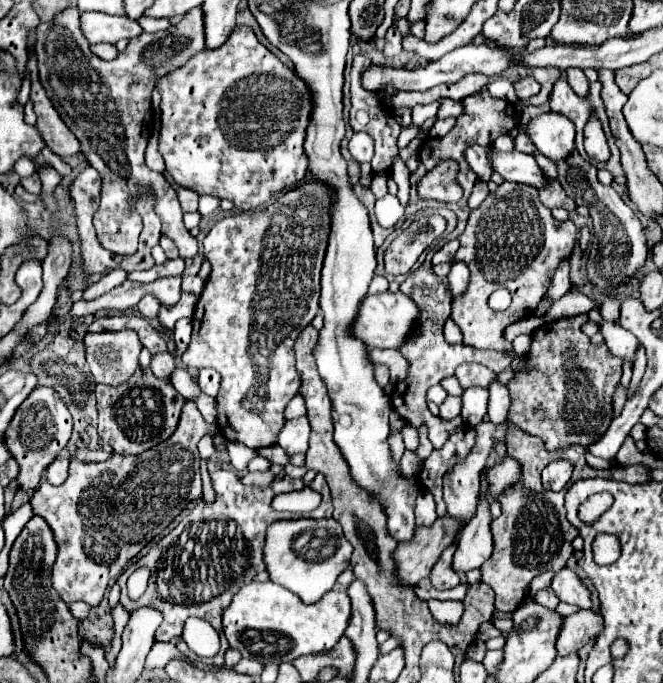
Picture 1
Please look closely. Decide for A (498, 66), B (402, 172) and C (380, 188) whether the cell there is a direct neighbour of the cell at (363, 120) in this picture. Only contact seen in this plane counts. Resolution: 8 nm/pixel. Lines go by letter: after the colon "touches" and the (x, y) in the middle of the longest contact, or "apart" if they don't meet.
A: touches (362, 83)
B: touches (392, 163)
C: touches (382, 171)

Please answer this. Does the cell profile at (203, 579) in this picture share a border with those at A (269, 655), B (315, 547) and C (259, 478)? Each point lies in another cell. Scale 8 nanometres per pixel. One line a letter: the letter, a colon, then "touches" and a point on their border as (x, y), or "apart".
A: touches (225, 609)
B: touches (262, 543)
C: touches (256, 485)

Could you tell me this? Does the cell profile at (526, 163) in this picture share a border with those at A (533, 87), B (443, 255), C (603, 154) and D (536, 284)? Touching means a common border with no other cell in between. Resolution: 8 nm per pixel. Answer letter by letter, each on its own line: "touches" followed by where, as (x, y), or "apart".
A: apart
B: apart
C: apart
D: touches (522, 183)

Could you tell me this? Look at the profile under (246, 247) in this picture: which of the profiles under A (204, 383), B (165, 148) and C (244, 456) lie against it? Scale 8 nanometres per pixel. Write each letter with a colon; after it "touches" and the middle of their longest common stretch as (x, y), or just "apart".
A: touches (219, 375)
B: touches (270, 201)
C: touches (244, 444)

